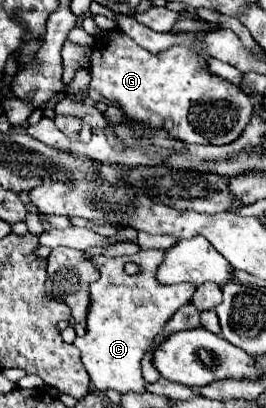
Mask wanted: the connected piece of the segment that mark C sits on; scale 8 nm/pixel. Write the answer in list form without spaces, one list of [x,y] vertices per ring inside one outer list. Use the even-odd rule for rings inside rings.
[[[140,250],[134,256],[94,256],[92,264],[100,272],[100,280],[90,286],[90,310],[88,310],[88,330],[82,338],[74,340],[74,346],[82,352],[82,364],[90,374],[92,384],[98,390],[118,390],[126,392],[146,392],[148,382],[142,376],[140,360],[152,340],[162,332],[164,324],[172,314],[188,304],[196,292],[190,282],[180,284],[160,284],[156,270],[162,264],[166,250]],[[134,262],[140,266],[140,274],[126,274],[124,264]]]

